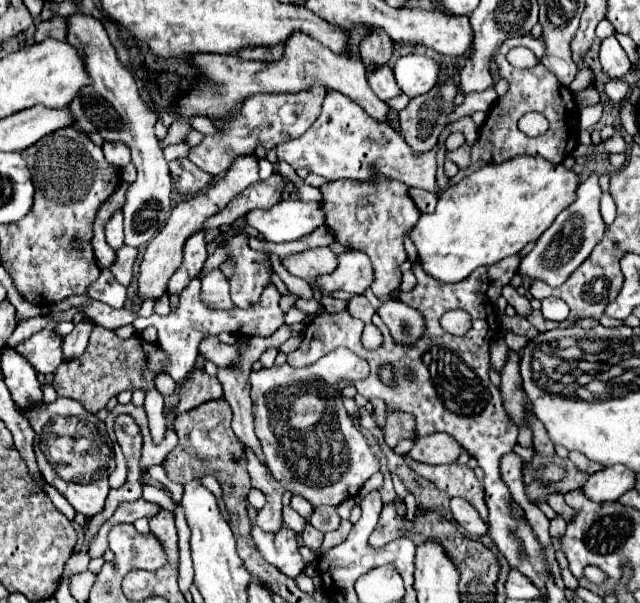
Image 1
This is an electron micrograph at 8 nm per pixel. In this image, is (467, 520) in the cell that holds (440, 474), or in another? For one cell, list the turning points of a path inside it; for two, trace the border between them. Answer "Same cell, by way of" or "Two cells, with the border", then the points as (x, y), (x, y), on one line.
Two cells, with the border (449, 499), (453, 499), (453, 497), (467, 499), (479, 512), (483, 521), (486, 522)

